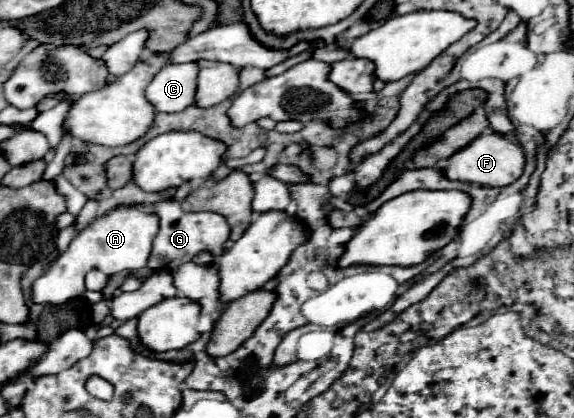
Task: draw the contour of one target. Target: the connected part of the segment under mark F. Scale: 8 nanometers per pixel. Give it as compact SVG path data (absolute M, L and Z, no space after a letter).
M485 130L479 138L475 138L475 142L471 142L471 146L465 146L463 150L455 152L449 158L449 166L445 168L445 172L451 180L501 188L513 184L523 174L523 168L525 168L523 148L515 142L509 142L505 136L501 136L495 130Z

